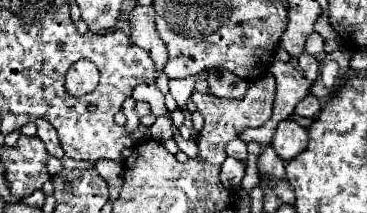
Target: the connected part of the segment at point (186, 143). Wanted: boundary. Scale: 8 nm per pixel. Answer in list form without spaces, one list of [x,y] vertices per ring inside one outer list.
[[[174,127],[174,141],[178,145],[178,149],[182,153],[186,153],[188,157],[196,157],[196,143],[194,139],[182,139],[182,135],[178,133],[178,127]]]

